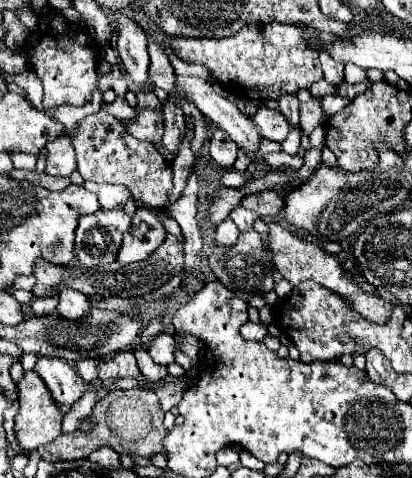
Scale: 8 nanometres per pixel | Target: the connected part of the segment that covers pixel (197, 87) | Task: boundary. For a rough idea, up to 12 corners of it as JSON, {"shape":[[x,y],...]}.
{"shape":[[175,74],[177,92],[193,102],[239,148],[253,156],[261,136],[213,84]]}

